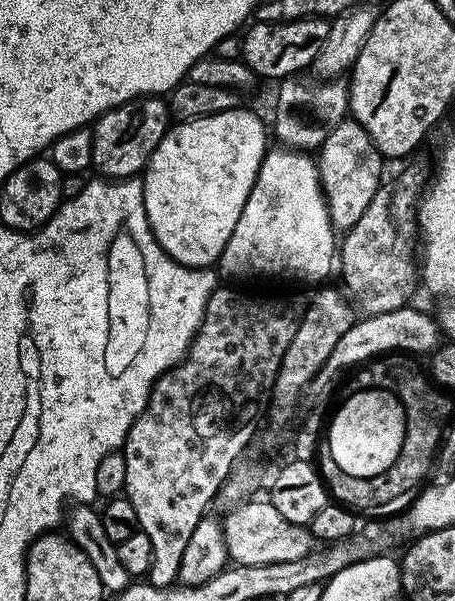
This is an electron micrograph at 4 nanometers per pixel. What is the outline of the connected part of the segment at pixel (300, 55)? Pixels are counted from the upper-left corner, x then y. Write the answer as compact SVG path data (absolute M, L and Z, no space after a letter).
M318 17L314 19L298 19L284 23L252 22L242 32L242 60L256 76L274 81L282 81L288 77L298 76L314 64L317 53L321 53L321 45L325 37L329 37L330 22Z

